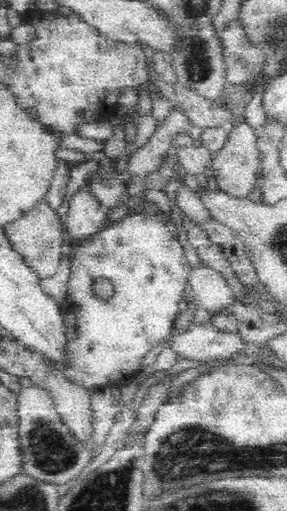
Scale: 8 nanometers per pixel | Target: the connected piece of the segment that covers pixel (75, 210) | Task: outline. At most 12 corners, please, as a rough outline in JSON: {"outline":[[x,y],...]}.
{"outline":[[90,191],[70,197],[66,227],[72,239],[92,239],[110,225]]}

